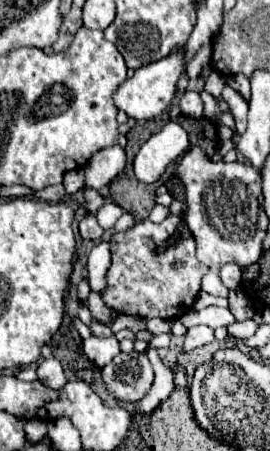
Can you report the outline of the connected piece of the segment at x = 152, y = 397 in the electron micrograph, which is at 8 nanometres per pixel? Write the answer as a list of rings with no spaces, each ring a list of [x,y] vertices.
[[[150,345],[150,347],[146,349],[146,355],[148,355],[152,367],[154,367],[156,381],[152,383],[150,393],[140,401],[138,413],[152,413],[152,411],[174,391],[174,375],[172,375],[172,371],[160,361],[156,347]]]

